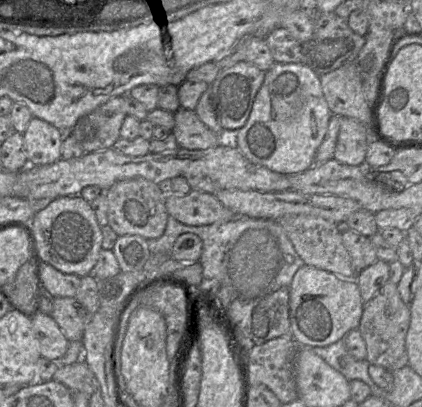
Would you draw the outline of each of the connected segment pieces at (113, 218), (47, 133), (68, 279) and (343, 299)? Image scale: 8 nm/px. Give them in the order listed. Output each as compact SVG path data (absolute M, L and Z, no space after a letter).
M144 178L116 182L105 192L108 203L108 225L118 236L139 235L147 240L160 238L163 234L168 213L165 195L158 185Z
M32 117L23 133L28 164L43 166L61 159L61 144L65 134L48 122Z
M38 261L40 284L54 297L75 297L80 285L80 277L75 274L66 274L51 264Z
M304 264L295 273L289 286L289 320L292 337L300 347L323 347L336 343L350 331L358 329L365 305L355 279L340 278L331 272Z

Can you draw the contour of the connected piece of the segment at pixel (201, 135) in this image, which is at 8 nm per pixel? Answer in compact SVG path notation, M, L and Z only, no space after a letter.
M180 108L174 113L175 125L171 133L180 148L205 150L222 142L222 138L210 130L193 110Z

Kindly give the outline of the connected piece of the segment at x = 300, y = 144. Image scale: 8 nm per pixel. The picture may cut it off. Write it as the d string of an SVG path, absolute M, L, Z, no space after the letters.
M275 62L265 73L246 124L232 134L232 142L253 164L284 175L302 173L314 165L331 117L317 73L303 63Z

